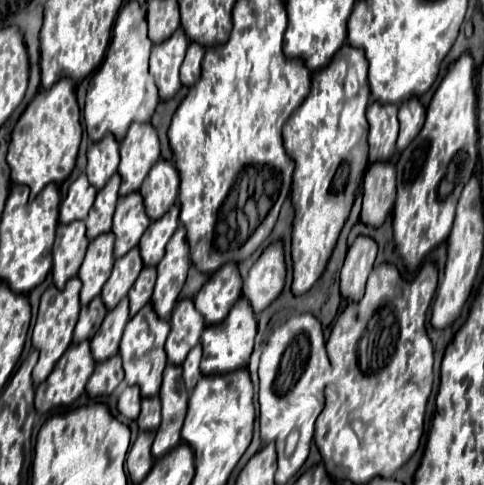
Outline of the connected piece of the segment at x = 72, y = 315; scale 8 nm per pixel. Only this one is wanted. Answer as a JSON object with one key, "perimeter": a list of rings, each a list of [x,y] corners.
{"perimeter":[[[74,277],[66,283],[64,291],[58,291],[54,285],[48,287],[40,299],[40,311],[38,311],[38,319],[32,331],[32,345],[40,351],[40,359],[32,371],[32,379],[34,385],[42,383],[46,379],[46,375],[50,375],[50,371],[54,369],[54,363],[64,355],[66,347],[72,343],[72,333],[78,321],[78,311],[80,311],[80,301],[78,301],[78,293],[80,293],[80,279]]]}

